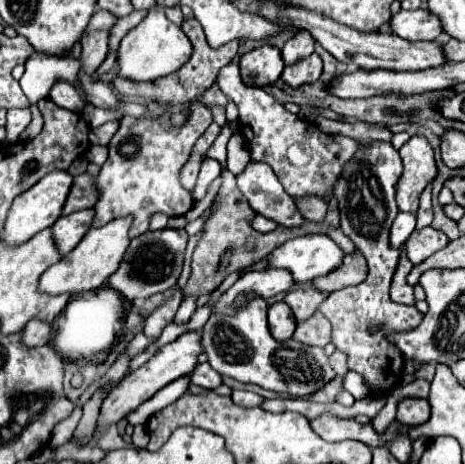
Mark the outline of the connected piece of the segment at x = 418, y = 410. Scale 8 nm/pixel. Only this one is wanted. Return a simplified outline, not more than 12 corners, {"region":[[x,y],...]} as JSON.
{"region":[[404,398],[398,404],[398,422],[420,426],[430,416],[424,398]]}

